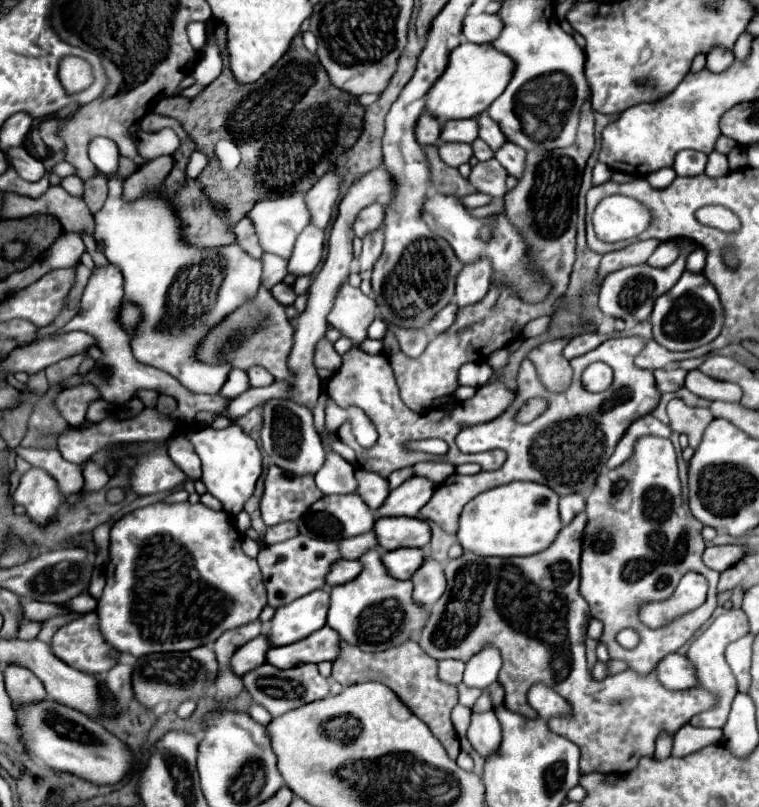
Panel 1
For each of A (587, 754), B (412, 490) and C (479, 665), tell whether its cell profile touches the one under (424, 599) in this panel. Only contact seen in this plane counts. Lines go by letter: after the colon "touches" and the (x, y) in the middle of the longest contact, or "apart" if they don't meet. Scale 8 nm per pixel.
A: touches (442, 592)
B: apart
C: apart

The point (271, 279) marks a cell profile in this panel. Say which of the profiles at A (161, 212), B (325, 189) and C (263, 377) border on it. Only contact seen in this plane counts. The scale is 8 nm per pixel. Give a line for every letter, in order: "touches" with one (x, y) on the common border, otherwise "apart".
A: touches (261, 272)
B: apart
C: apart

